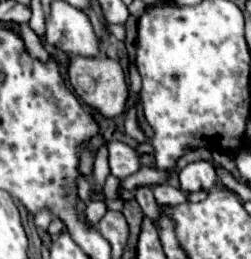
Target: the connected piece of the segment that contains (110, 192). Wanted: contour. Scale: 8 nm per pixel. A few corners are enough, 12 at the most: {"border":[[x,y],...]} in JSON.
{"border":[[108,176],[104,198],[118,200],[118,178]]}

